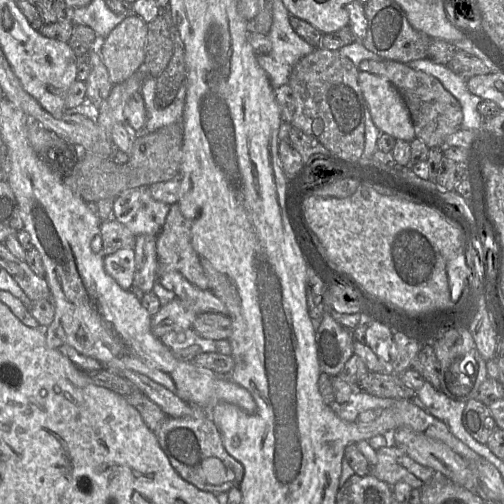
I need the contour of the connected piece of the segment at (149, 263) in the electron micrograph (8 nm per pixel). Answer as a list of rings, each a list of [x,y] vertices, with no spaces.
[[[139,234],[136,236],[135,272],[133,288],[142,293],[151,292],[158,280],[158,257],[156,250],[156,236]]]

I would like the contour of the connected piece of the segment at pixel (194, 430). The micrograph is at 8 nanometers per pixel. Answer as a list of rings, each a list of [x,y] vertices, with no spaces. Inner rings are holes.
[[[192,407],[192,414],[190,416],[181,418],[167,416],[153,433],[157,437],[161,449],[167,456],[174,470],[182,479],[194,485],[199,490],[217,495],[227,493],[242,482],[244,467],[225,450],[221,434],[211,418],[209,410],[202,407]],[[207,458],[220,459],[227,468],[234,471],[234,480],[221,485],[209,484],[201,470],[201,463]]]

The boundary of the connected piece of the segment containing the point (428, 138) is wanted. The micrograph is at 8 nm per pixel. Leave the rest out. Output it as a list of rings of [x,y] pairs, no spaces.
[[[389,59],[363,60],[358,70],[385,77],[395,86],[409,110],[416,138],[422,140],[428,148],[450,147],[445,146],[444,141],[447,136],[461,129],[462,110],[458,100],[443,87],[437,78],[414,70],[406,63]]]

